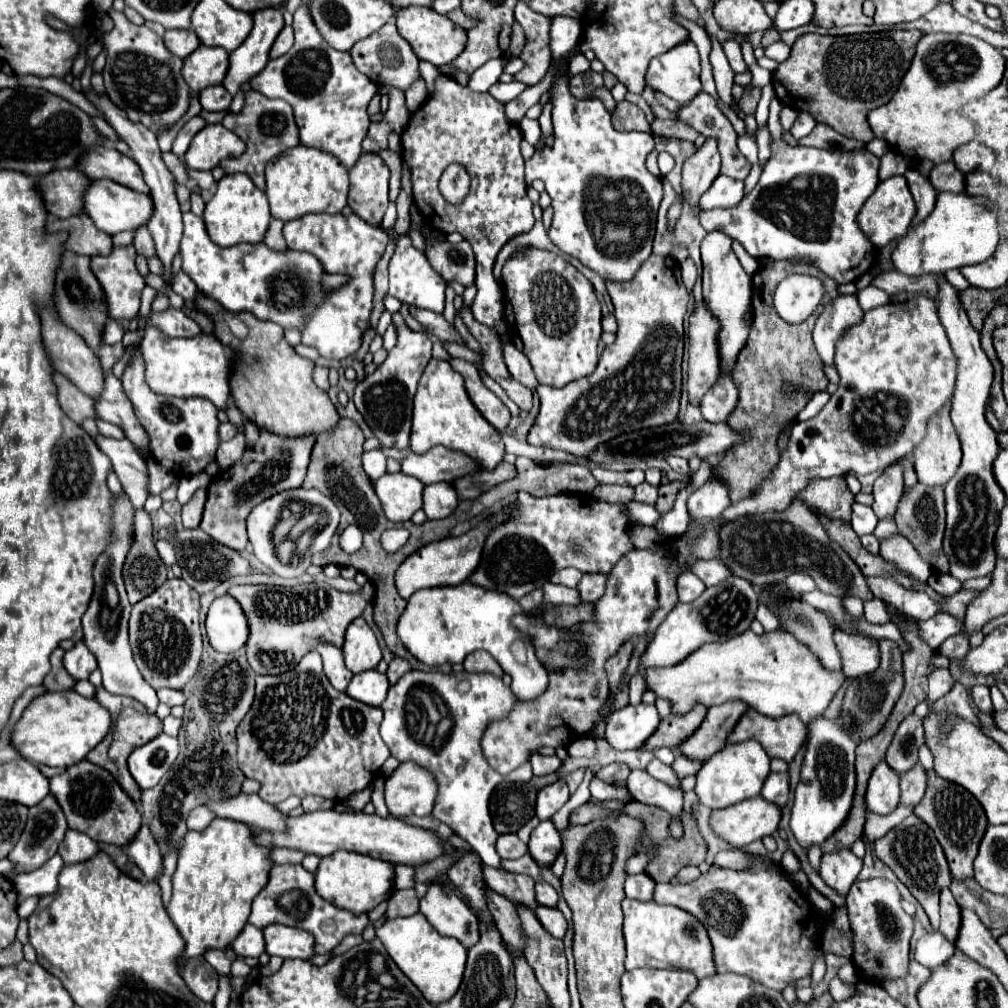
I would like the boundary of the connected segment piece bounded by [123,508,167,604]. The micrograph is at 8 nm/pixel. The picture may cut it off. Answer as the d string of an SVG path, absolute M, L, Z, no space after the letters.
M145 508L135 510L135 546L127 554L123 580L131 604L143 600L167 580L167 568L155 550L151 518Z

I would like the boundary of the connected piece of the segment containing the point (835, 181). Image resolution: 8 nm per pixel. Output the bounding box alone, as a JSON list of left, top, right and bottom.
[699,98,879,284]

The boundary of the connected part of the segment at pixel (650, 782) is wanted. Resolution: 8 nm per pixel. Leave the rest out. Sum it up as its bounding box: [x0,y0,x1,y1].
[627,770,683,838]

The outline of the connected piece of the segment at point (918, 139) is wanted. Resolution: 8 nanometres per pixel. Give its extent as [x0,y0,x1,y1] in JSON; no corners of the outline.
[869,34,1005,164]

